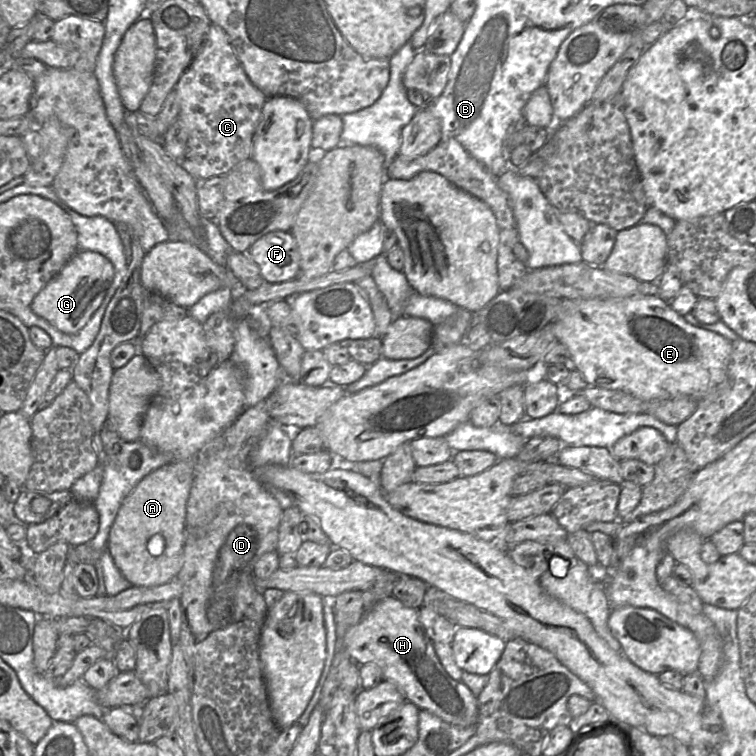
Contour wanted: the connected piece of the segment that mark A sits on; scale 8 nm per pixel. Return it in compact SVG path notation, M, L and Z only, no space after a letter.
M193 460L172 461L151 472L124 499L109 532L107 550L122 575L135 587L153 587L174 580L183 566L187 502L194 478Z

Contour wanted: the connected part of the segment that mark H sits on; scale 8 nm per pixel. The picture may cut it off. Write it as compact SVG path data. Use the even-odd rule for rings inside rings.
M389 596L369 609L359 623L347 630L342 646L349 657L358 665L375 663L381 669L383 679L393 682L407 701L419 710L426 710L443 721L457 726L471 726L478 718L477 697L462 681L453 679L441 664L433 646L419 621L418 609L410 608L397 598Z

